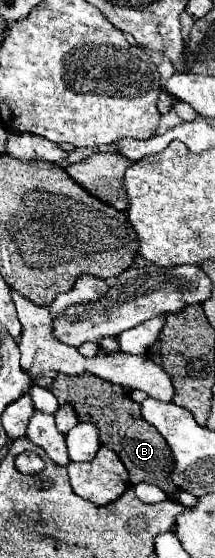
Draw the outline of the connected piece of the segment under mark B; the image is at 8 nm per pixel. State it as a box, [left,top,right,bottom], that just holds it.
[49,374,179,496]

